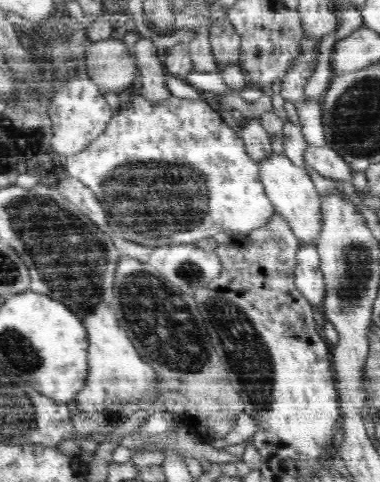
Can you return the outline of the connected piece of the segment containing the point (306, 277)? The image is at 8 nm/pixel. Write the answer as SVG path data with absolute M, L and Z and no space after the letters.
M312 243L299 245L296 255L295 285L299 293L310 306L317 306L323 313L323 299L325 299L325 282L320 270L318 248Z

